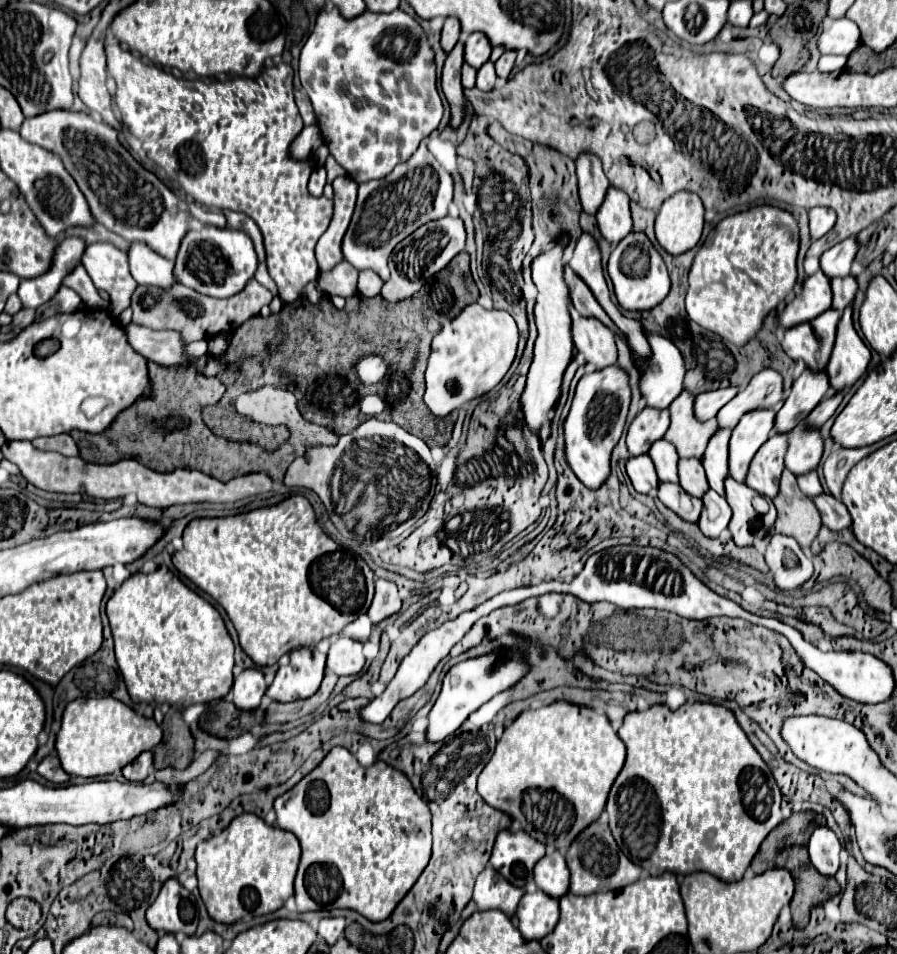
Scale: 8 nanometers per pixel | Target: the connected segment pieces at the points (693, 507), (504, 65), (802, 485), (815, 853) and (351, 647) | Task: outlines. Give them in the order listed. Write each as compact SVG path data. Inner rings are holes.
M659 483L657 497L665 507L689 523L695 523L701 515L701 499L689 497L689 493L685 493L677 483Z
M505 51L505 53L495 61L497 77L501 77L501 79L507 79L507 77L509 77L509 73L511 73L511 69L513 69L513 65L515 65L515 57L517 57L515 51Z
M809 471L805 475L797 475L797 485L807 497L815 497L815 495L823 493L823 487L821 487L819 477L817 477L815 471Z
M817 827L811 833L809 845L809 859L811 865L825 877L833 877L839 869L839 851L841 851L841 843L837 839L837 835L827 829L827 827Z
M339 637L327 653L327 671L335 675L357 675L365 665L363 645L349 637Z

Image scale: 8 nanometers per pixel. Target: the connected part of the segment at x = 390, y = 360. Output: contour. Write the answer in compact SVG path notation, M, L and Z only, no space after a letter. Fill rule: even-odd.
M461 251L443 271L429 279L415 297L399 303L385 303L381 295L375 299L353 295L347 299L345 309L337 311L329 297L323 297L319 305L309 305L309 301L301 297L293 303L285 303L277 315L253 317L235 331L227 351L217 357L219 361L231 365L237 365L239 361L239 369L237 373L225 371L221 375L221 383L227 387L227 391L217 403L217 409L201 411L203 421L215 435L233 441L249 441L255 445L261 445L263 439L265 449L273 451L281 445L281 427L261 425L245 415L237 415L233 403L241 393L259 389L263 385L283 387L297 395L299 413L307 421L319 423L337 435L351 433L361 423L361 413L355 401L359 401L359 397L365 393L377 393L385 403L385 415L393 419L393 423L405 427L429 447L445 445L445 441L451 439L451 427L439 427L439 421L449 421L451 425L455 419L439 419L429 413L427 405L423 403L425 391L411 387L419 387L423 381L431 339L441 331L445 321L455 319L461 309L475 303L477 297L479 291L469 273L469 255ZM371 353L381 355L389 371L385 373L383 381L367 387L357 381L355 361Z

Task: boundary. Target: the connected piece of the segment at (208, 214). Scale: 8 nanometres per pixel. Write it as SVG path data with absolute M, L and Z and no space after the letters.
M193 207L193 215L205 223L205 225L215 225L215 227L225 227L225 215L221 211L201 211L201 207Z

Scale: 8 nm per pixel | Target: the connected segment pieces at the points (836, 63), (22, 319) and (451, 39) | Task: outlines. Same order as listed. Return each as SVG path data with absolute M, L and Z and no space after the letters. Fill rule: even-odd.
M821 55L819 63L817 63L817 71L821 73L831 73L831 71L839 71L845 67L847 57L843 55Z
M22 309L13 316L12 324L18 327L26 327L34 322L35 311L31 309Z
M447 17L445 25L441 29L441 47L445 53L449 53L455 47L455 43L459 41L459 35L461 35L459 21L455 17Z

